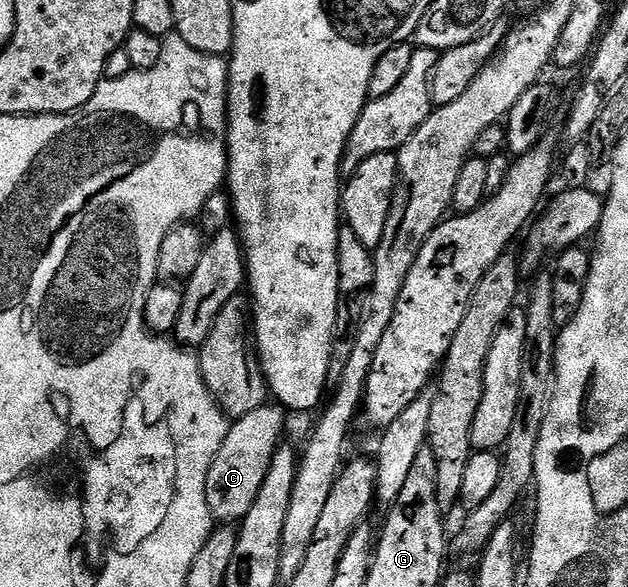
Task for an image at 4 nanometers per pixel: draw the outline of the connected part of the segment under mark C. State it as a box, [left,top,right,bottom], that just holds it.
[207,405,286,525]

